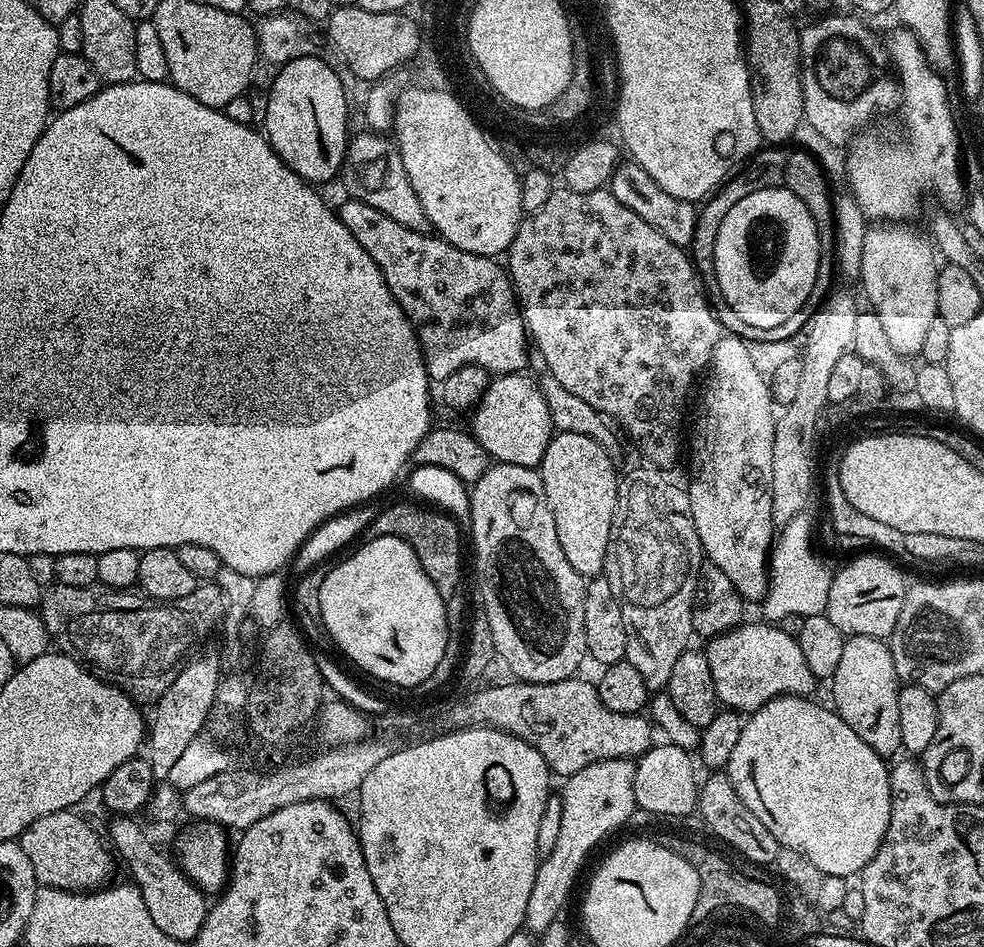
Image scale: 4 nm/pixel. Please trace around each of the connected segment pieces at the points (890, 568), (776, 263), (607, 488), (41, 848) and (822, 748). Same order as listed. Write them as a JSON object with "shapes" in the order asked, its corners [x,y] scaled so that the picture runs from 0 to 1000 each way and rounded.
{"shapes":[[[[882,585],[866,591],[855,604],[851,603],[846,609],[841,641],[839,649],[852,665],[856,665],[859,673],[863,672],[889,672],[891,674],[905,673],[909,661],[913,657],[913,648],[917,648],[917,640],[924,633],[923,621],[919,618],[919,608],[905,596],[905,590],[894,585]]],[[[796,196],[764,203],[738,226],[734,239],[730,239],[730,251],[726,256],[726,285],[730,289],[730,302],[750,336],[762,340],[762,344],[782,346],[795,344],[799,336],[812,329],[827,303],[827,294],[831,294],[833,257],[827,232],[813,210]]],[[[565,456],[555,471],[555,479],[548,492],[548,501],[553,510],[555,526],[559,539],[563,543],[563,555],[567,560],[567,572],[571,572],[571,585],[575,585],[575,593],[587,602],[595,610],[605,610],[615,603],[614,590],[620,587],[620,555],[626,533],[626,513],[628,498],[622,495],[619,478],[598,460],[582,456]]],[[[73,855],[47,860],[36,866],[18,884],[21,898],[26,906],[30,906],[30,914],[35,914],[38,930],[46,938],[62,938],[65,942],[92,942],[107,937],[115,928],[115,901],[108,894],[104,883],[102,888],[101,881],[77,860]]],[[[791,735],[789,738],[778,741],[773,748],[767,749],[761,755],[764,757],[755,761],[750,788],[746,788],[746,796],[742,796],[738,814],[742,826],[746,826],[746,834],[750,834],[750,843],[754,843],[754,847],[758,847],[758,851],[762,851],[762,855],[766,855],[766,860],[770,860],[774,872],[778,872],[778,876],[783,876],[783,881],[787,881],[787,885],[793,890],[794,895],[811,898],[811,902],[823,906],[823,910],[827,910],[827,914],[831,914],[831,919],[837,922],[838,926],[866,927],[877,921],[878,916],[884,910],[884,906],[888,906],[888,902],[893,898],[894,890],[898,888],[907,850],[907,835],[902,825],[904,811],[899,799],[884,792],[884,788],[880,788],[880,784],[876,784],[876,779],[872,779],[872,775],[868,775],[868,771],[864,771],[864,767],[860,767],[858,759],[849,750],[845,747],[836,748],[827,740],[828,738],[816,735]]]]}

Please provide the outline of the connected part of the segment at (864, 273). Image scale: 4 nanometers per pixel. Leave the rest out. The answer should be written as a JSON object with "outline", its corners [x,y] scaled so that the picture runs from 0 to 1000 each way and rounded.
{"outline":[[[907,234],[901,239],[883,240],[879,247],[879,260],[876,263],[876,281],[873,299],[878,299],[878,308],[882,312],[885,328],[890,329],[897,347],[900,348],[900,361],[912,376],[934,377],[938,370],[941,348],[953,331],[953,290],[952,271],[949,262],[942,252],[930,249],[918,235]]]}

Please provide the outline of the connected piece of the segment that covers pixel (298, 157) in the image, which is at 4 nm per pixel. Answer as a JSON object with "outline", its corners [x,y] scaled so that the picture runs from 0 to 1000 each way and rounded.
{"outline":[[[324,58],[299,61],[293,68],[284,69],[280,81],[276,84],[276,94],[272,97],[272,111],[266,114],[270,147],[287,167],[295,180],[299,180],[308,190],[325,196],[328,190],[342,189],[346,174],[350,171],[350,159],[354,157],[356,138],[354,139],[354,110],[355,102],[350,100],[348,87],[343,87],[343,78],[334,70],[332,62]]]}

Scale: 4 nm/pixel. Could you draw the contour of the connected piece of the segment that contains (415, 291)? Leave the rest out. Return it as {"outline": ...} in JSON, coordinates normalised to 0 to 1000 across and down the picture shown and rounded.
{"outline":[[[357,209],[351,212],[343,220],[346,232],[352,243],[364,251],[364,260],[368,260],[368,264],[380,272],[396,310],[425,347],[427,371],[431,373],[431,386],[435,391],[436,402],[449,403],[457,399],[461,391],[475,384],[490,386],[501,398],[528,395],[536,390],[533,388],[537,384],[539,356],[533,345],[533,333],[528,329],[520,293],[507,273],[471,266],[448,253],[446,248],[404,239],[400,230],[392,230],[392,226],[380,222],[380,218],[372,218],[372,213]]]}

